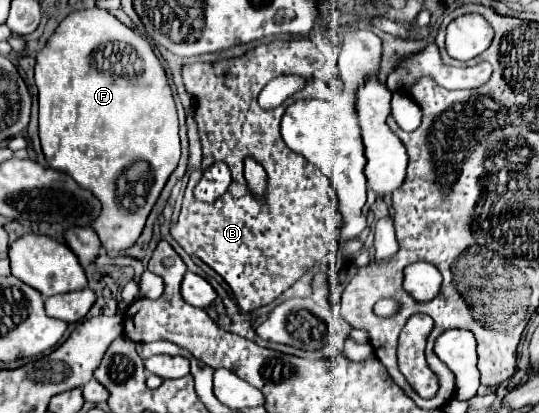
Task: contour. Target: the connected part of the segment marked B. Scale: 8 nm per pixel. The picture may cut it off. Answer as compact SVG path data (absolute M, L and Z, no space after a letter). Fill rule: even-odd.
M316 26L310 37L270 35L250 43L234 45L224 51L214 51L214 63L190 63L182 67L184 87L192 95L194 107L196 107L194 121L198 125L198 135L202 143L202 163L200 163L200 169L190 175L180 217L178 217L178 223L170 227L170 235L178 241L178 245L188 255L202 259L228 283L228 287L236 297L240 313L244 315L276 301L288 287L292 287L302 275L312 270L316 263L322 263L322 259L330 251L336 251L340 211L338 211L338 199L334 193L334 183L332 179L328 179L324 171L308 163L302 155L288 149L288 145L282 141L282 135L280 135L280 119L286 107L296 99L316 101L316 109L320 107L320 99L326 99L325 95L328 95L327 74L339 72L337 61L340 45L340 31L328 31L325 26ZM282 75L304 75L304 88L294 93L290 99L286 99L280 107L272 111L264 111L258 105L258 93L264 89L268 81ZM246 157L254 157L268 175L266 199L256 199L252 193L248 193L248 185L244 179ZM216 161L224 161L230 167L232 183L230 183L230 189L220 199L216 199L214 203L202 203L194 197L194 187L200 181L204 167L210 167Z

